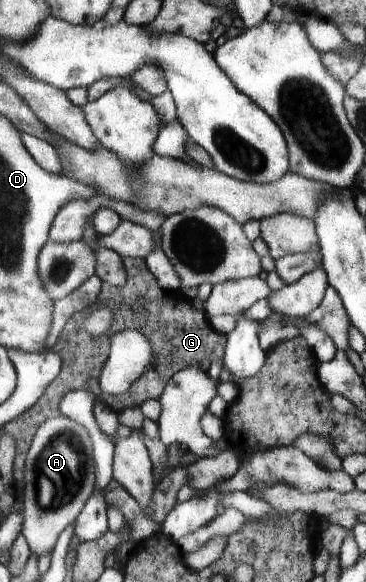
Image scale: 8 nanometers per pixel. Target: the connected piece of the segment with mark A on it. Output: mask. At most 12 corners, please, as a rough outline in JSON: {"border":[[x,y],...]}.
{"border":[[64,415],[25,463],[30,555],[50,554],[94,494],[87,430]]}

